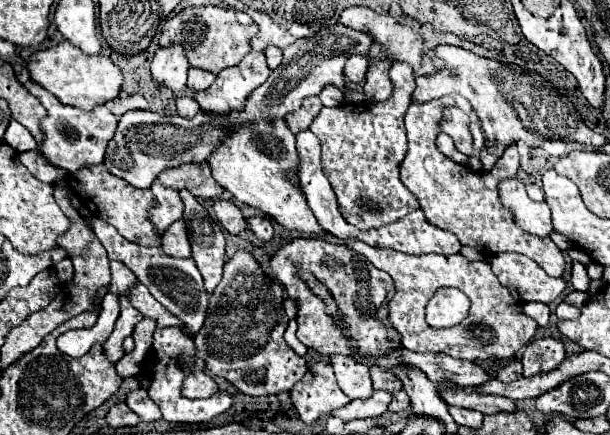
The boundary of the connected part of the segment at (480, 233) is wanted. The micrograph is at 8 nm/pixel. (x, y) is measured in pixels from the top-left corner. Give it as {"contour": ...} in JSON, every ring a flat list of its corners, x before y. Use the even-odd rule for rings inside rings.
{"contour":[[443,96,439,100,427,104,411,104,405,114,405,128,407,128,407,142,409,152,405,154,405,164,409,166,407,172,401,172,401,182,405,188,419,200,421,210,427,214,427,220,439,228,453,232,461,244,479,250,481,254,499,254,499,252,519,252,535,260,549,276,561,276,565,270,563,252,553,244,551,238,535,238,519,226,515,226,511,212,503,210,497,194,499,178,515,176,519,168,519,154,517,146,509,146,507,152,495,162,491,172,475,174,467,166,455,164,445,158,437,146,435,136,439,134,437,122,445,106,455,104,451,96]]}

